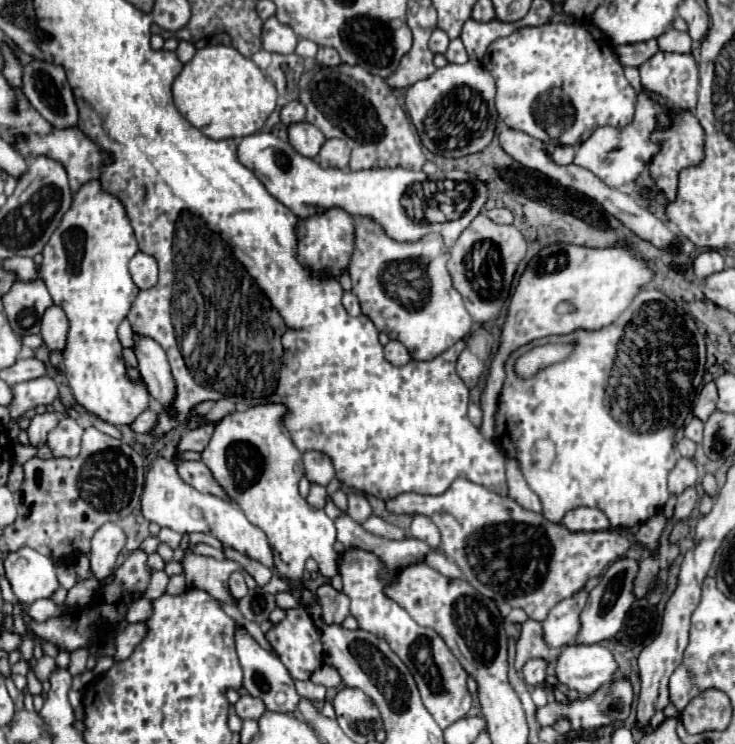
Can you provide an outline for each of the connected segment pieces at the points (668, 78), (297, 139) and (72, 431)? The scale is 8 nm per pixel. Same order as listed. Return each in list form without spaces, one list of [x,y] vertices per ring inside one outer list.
[[[657,52],[639,66],[641,84],[673,102],[679,108],[693,110],[697,104],[699,70],[693,54]]]
[[[297,122],[289,126],[289,142],[301,156],[313,158],[319,154],[325,142],[325,136],[317,126],[309,122]]]
[[[67,416],[67,418],[61,418],[57,428],[53,428],[49,432],[47,446],[51,448],[53,456],[75,458],[75,456],[79,456],[81,436],[83,436],[83,428],[73,418]]]

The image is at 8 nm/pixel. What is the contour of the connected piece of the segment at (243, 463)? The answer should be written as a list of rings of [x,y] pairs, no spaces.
[[[263,404],[225,416],[217,422],[211,442],[203,450],[203,464],[211,470],[215,482],[247,516],[247,520],[265,532],[273,550],[275,568],[295,590],[301,592],[299,604],[309,610],[309,606],[315,604],[315,596],[303,586],[307,558],[313,558],[319,564],[323,576],[335,576],[339,554],[333,550],[333,520],[323,510],[309,506],[297,492],[297,484],[305,470],[301,452],[295,448],[291,438],[283,434],[281,418],[285,412],[285,406],[281,404]]]

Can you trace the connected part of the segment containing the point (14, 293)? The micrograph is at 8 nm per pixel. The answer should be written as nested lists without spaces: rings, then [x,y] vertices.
[[[41,278],[31,282],[15,282],[3,296],[5,316],[17,336],[39,334],[39,324],[49,306],[53,306],[51,294]]]

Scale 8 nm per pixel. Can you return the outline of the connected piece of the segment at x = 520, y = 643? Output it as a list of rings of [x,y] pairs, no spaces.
[[[525,620],[521,624],[521,636],[517,640],[517,658],[515,668],[521,672],[523,664],[531,658],[549,658],[553,652],[543,640],[543,628],[537,620]]]

